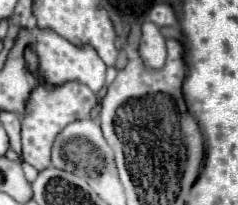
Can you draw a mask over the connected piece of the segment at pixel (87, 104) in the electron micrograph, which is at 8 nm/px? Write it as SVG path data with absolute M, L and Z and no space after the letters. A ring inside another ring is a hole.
M70 82L58 88L36 88L28 100L26 114L22 118L22 156L24 162L32 164L36 170L44 170L50 166L50 148L54 142L54 136L70 122L88 118L90 110L96 106L98 98L94 92L90 92L84 84Z

